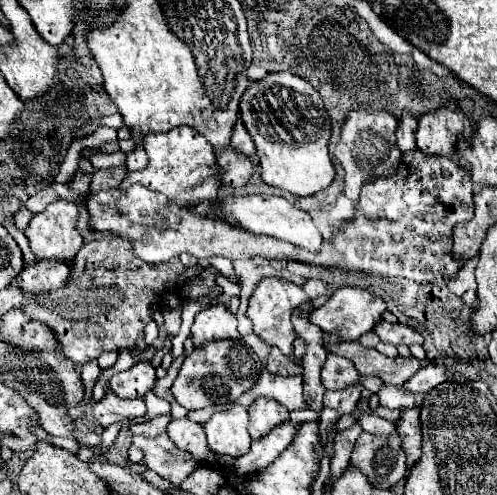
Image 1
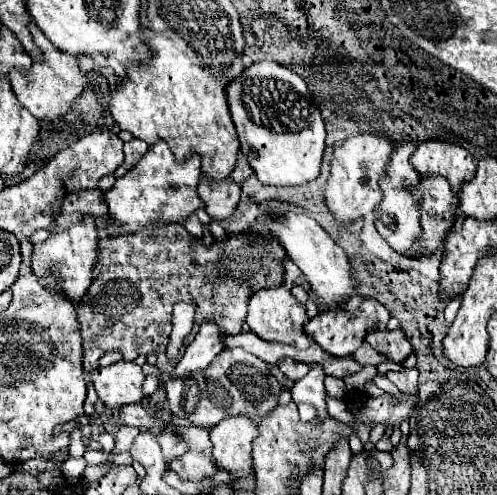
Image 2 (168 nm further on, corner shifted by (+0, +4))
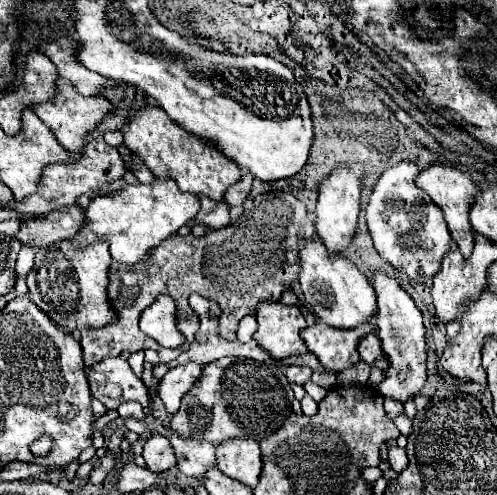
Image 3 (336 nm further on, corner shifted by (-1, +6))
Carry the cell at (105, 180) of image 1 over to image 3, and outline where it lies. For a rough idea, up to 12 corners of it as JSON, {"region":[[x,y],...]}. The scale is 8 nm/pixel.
{"region":[[80,204],[26,220],[16,238],[34,248],[70,240],[86,222]]}

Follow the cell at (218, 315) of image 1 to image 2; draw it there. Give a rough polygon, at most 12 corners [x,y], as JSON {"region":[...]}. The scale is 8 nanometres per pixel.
{"region":[[203,322],[171,378],[203,370],[225,350],[215,322]]}

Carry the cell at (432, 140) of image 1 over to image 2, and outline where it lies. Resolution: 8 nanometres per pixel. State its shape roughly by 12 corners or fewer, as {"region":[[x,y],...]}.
{"region":[[417,144],[411,164],[419,176],[443,176],[459,198],[477,162],[459,144]]}

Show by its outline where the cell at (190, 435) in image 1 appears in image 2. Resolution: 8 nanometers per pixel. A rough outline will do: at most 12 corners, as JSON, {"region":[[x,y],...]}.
{"region":[[167,430],[157,434],[167,464],[187,452],[185,442]]}

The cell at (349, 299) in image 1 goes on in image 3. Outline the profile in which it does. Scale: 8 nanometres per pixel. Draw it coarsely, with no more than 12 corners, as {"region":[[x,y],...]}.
{"region":[[316,322],[302,340],[324,368],[342,372],[360,360],[358,342],[376,332]]}

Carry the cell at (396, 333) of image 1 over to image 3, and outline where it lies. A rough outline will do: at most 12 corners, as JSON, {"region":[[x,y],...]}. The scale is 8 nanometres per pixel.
{"region":[[366,334],[358,352],[364,362],[390,368],[390,360],[382,350],[378,334]]}

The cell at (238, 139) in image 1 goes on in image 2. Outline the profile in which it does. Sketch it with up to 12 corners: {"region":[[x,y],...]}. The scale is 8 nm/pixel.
{"region":[[239,154],[231,180],[241,184],[253,170],[243,154]]}

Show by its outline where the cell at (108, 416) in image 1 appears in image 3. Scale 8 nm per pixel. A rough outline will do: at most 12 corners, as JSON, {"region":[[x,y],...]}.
{"region":[[170,426],[164,436],[176,450],[178,468],[202,478],[216,466],[214,444],[184,436]]}

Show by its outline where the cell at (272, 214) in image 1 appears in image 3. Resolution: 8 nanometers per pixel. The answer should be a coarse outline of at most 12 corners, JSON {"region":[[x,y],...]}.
{"region":[[314,234],[300,248],[304,304],[328,326],[376,314],[354,262]]}

